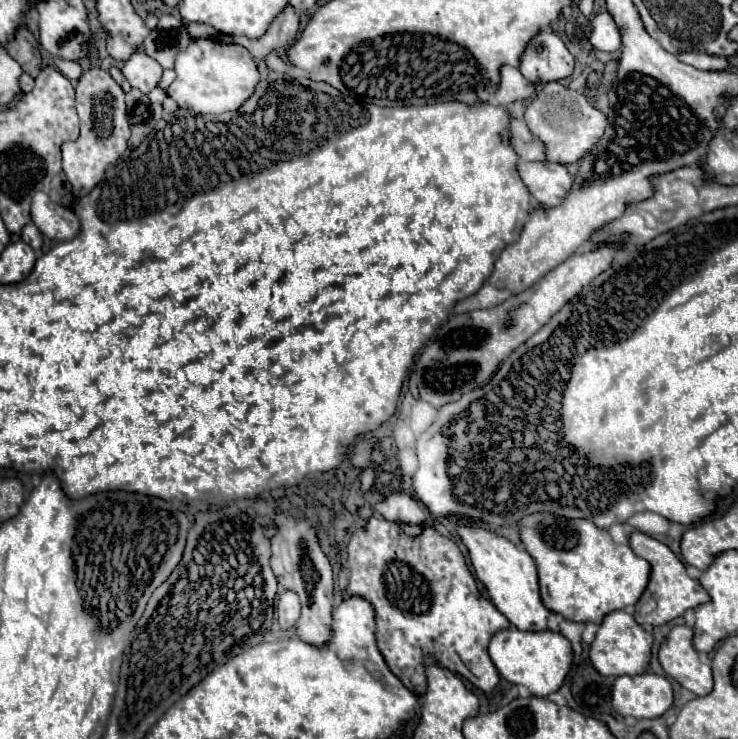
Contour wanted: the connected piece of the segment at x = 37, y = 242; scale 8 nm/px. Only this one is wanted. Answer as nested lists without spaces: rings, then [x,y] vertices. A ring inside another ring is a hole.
[[[28,223],[28,225],[22,229],[22,241],[28,243],[34,251],[40,251],[40,247],[42,247],[42,233],[36,229],[36,225]]]

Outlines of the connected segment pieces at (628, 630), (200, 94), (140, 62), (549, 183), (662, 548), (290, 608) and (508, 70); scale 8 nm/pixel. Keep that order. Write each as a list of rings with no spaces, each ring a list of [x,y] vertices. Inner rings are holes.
[[[612,611],[608,613],[600,627],[598,633],[594,637],[594,641],[590,643],[590,663],[594,665],[594,669],[600,675],[612,675],[612,677],[620,677],[620,675],[640,675],[648,669],[650,663],[650,647],[652,647],[652,633],[648,633],[646,629],[642,629],[632,613],[626,611]]]
[[[196,39],[176,57],[176,79],[168,87],[168,95],[182,107],[196,113],[220,115],[232,109],[240,109],[244,101],[254,93],[260,71],[248,49],[240,45],[226,45],[212,39]]]
[[[138,49],[134,57],[122,67],[122,73],[134,89],[140,89],[146,95],[154,87],[158,87],[162,79],[162,67],[152,57],[148,57],[142,49]]]
[[[520,161],[516,171],[530,195],[544,207],[560,205],[574,179],[564,165],[550,161]]]
[[[634,531],[634,533],[630,535],[630,549],[632,549],[638,557],[646,559],[646,561],[652,565],[648,585],[646,585],[642,597],[638,599],[638,603],[634,605],[634,617],[636,617],[636,621],[638,621],[640,625],[650,625],[650,627],[664,625],[664,623],[668,623],[668,621],[680,617],[684,611],[694,609],[696,605],[706,603],[706,601],[710,599],[708,593],[700,587],[700,583],[694,581],[694,579],[690,579],[690,577],[686,575],[684,563],[682,563],[664,543],[656,541],[656,539],[650,537],[650,535],[644,535],[644,533],[640,533],[640,531]],[[646,605],[650,605],[652,609],[650,609],[648,613],[642,613],[642,609],[644,609]]]
[[[284,591],[278,597],[278,623],[282,629],[290,629],[294,627],[294,623],[300,617],[300,597],[296,597],[296,593],[292,591]]]
[[[502,67],[502,81],[496,91],[496,101],[506,107],[514,101],[532,101],[536,97],[536,87],[524,79],[524,75],[514,67]]]

